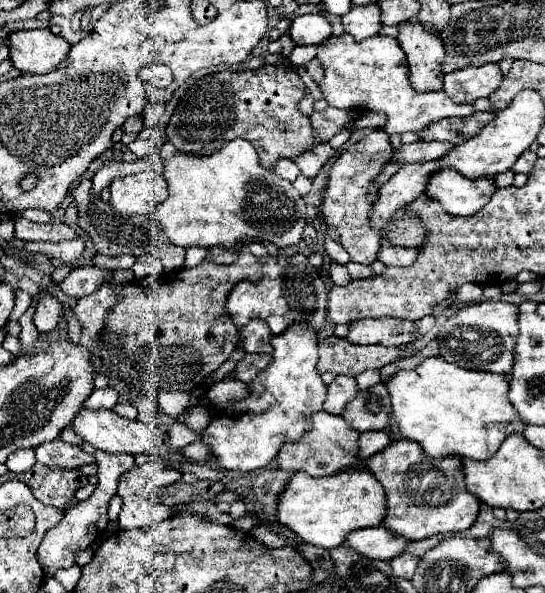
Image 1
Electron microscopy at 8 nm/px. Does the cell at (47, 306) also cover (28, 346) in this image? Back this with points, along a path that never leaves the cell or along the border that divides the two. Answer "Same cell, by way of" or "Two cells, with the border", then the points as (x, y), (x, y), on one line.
Two cells, with the border (36, 300), (37, 309), (36, 313), (33, 316), (33, 321), (39, 333)

